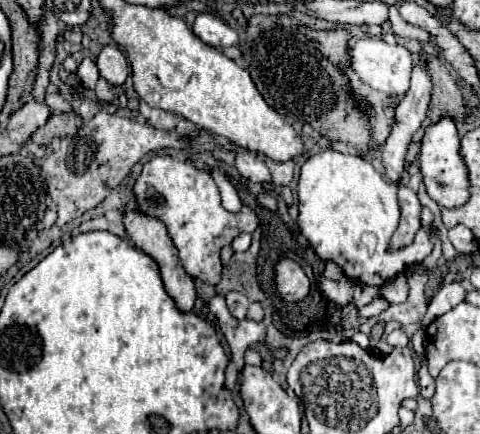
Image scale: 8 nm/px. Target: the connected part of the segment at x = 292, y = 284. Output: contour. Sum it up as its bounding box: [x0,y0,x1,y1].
[275,258,309,302]

